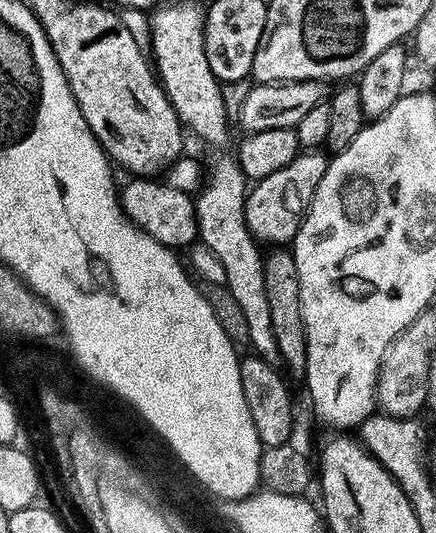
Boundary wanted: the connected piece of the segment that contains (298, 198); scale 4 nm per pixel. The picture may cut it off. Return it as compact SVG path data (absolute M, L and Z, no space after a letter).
M324 151L301 152L289 165L282 167L282 171L266 175L266 179L255 182L249 188L248 195L244 198L246 227L257 242L268 247L284 247L298 235L300 225L314 199L314 191L318 183L322 183L322 175L326 175L330 160L327 152L320 152Z

